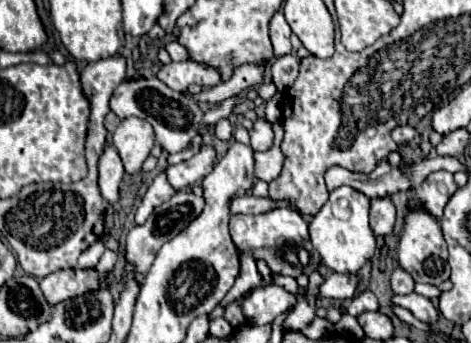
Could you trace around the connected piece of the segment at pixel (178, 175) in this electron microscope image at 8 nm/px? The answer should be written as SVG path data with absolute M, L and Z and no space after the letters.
M202 146L202 150L190 160L166 168L166 178L174 190L182 190L196 184L212 168L214 168L214 150L210 146Z

